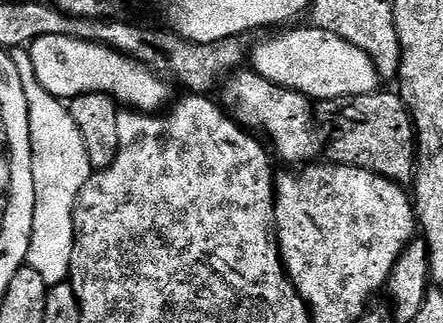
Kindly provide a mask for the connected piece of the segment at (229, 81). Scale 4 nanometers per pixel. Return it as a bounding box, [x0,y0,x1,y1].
[222,70,318,166]

